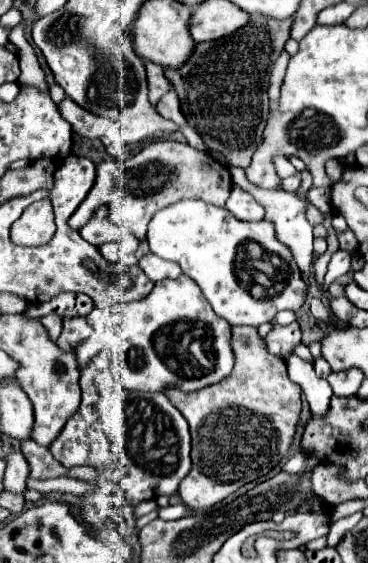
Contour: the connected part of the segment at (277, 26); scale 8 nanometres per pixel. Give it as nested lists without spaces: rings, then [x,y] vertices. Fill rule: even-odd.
[[[260,19],[260,21],[250,21],[246,27],[238,29],[232,35],[226,35],[216,41],[202,41],[196,43],[194,53],[188,57],[188,61],[174,69],[166,67],[164,75],[172,83],[174,91],[178,93],[180,99],[180,109],[186,117],[186,121],[200,133],[204,139],[206,147],[210,151],[218,151],[224,155],[230,167],[242,167],[246,169],[250,165],[252,153],[256,151],[256,145],[262,141],[262,131],[266,125],[266,113],[268,113],[268,77],[272,63],[278,59],[278,55],[284,51],[284,43],[290,39],[290,27],[292,19]]]

